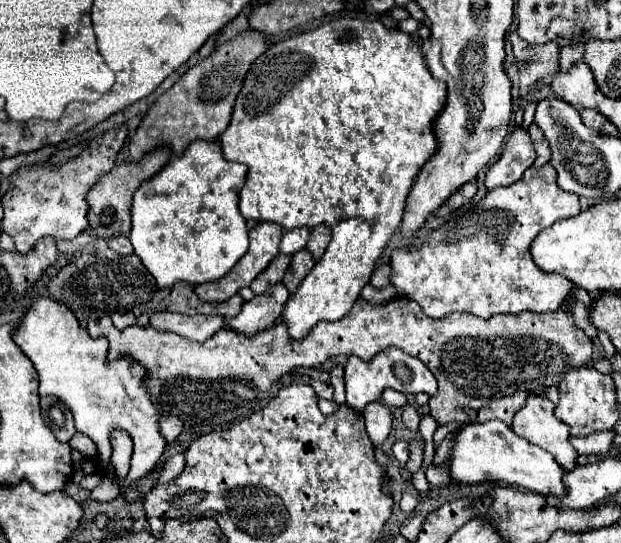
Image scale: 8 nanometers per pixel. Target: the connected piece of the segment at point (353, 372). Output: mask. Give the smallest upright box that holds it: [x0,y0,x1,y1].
[344,348,438,412]

